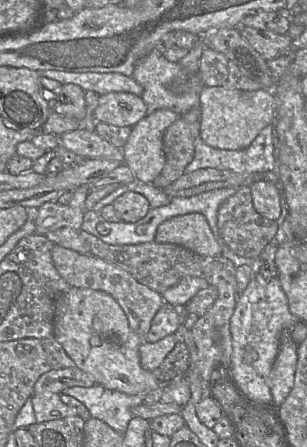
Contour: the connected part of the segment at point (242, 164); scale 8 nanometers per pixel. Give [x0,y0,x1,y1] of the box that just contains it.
[185,125,276,173]

